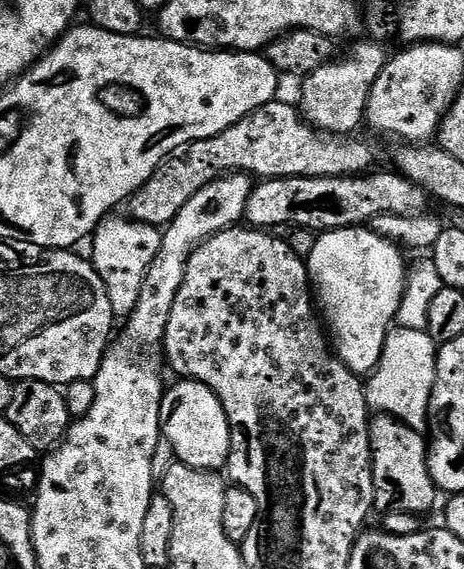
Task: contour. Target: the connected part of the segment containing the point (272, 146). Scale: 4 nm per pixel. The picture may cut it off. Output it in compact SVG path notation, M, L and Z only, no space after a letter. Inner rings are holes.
M275 100L264 104L258 110L254 110L244 120L232 124L224 132L212 136L208 140L196 140L176 148L176 152L170 155L165 162L159 166L158 171L149 178L135 194L128 199L130 206L129 217L135 223L144 226L157 226L165 228L208 184L215 182L217 178L227 174L248 174L258 180L267 178L344 178L347 176L361 176L371 169L374 162L374 154L366 142L357 142L357 137L343 136L340 134L324 134L309 126L301 116L297 105L290 106L283 100Z

